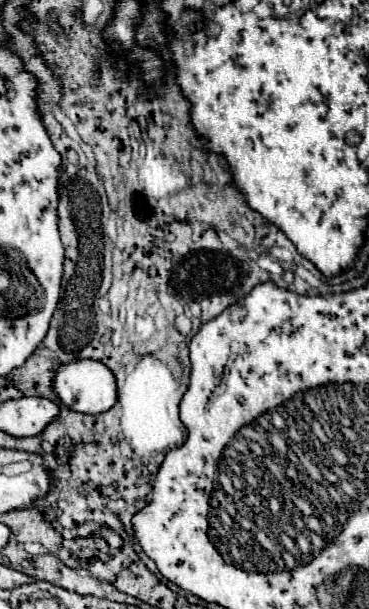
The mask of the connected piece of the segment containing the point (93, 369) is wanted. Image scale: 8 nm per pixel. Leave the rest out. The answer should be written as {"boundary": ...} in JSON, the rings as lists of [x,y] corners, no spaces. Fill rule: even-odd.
{"boundary":[[[77,359],[71,363],[61,363],[51,379],[51,387],[63,405],[79,413],[97,415],[109,411],[117,401],[117,387],[115,387],[113,373],[103,363],[93,359]]]}

